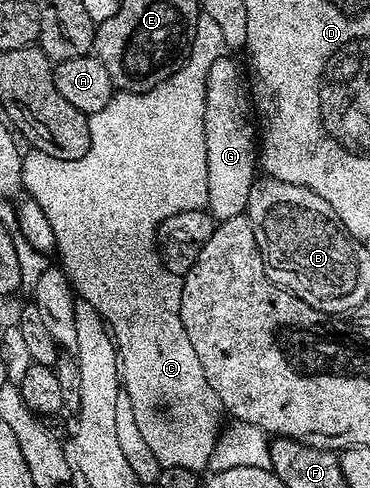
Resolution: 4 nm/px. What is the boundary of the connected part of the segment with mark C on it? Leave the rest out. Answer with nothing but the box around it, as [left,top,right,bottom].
[21,16,226,471]

